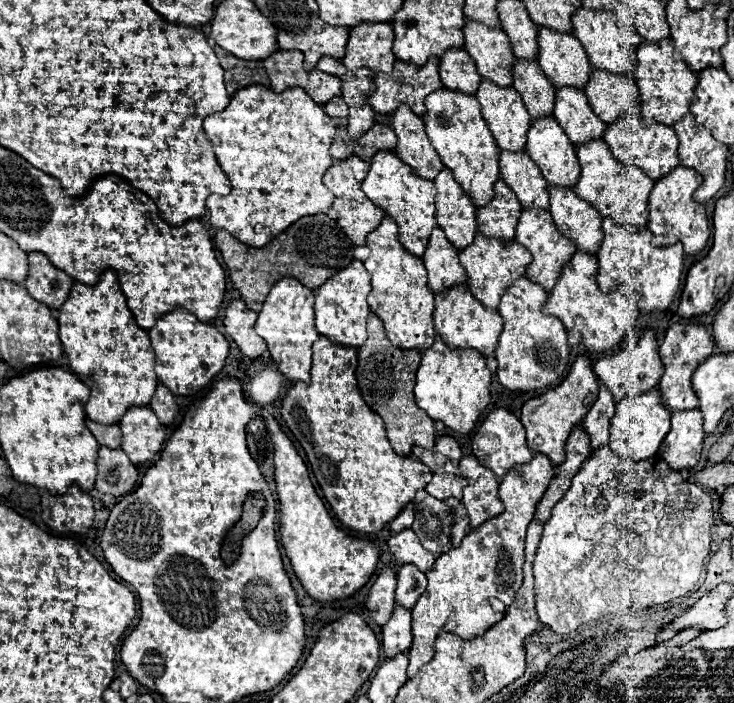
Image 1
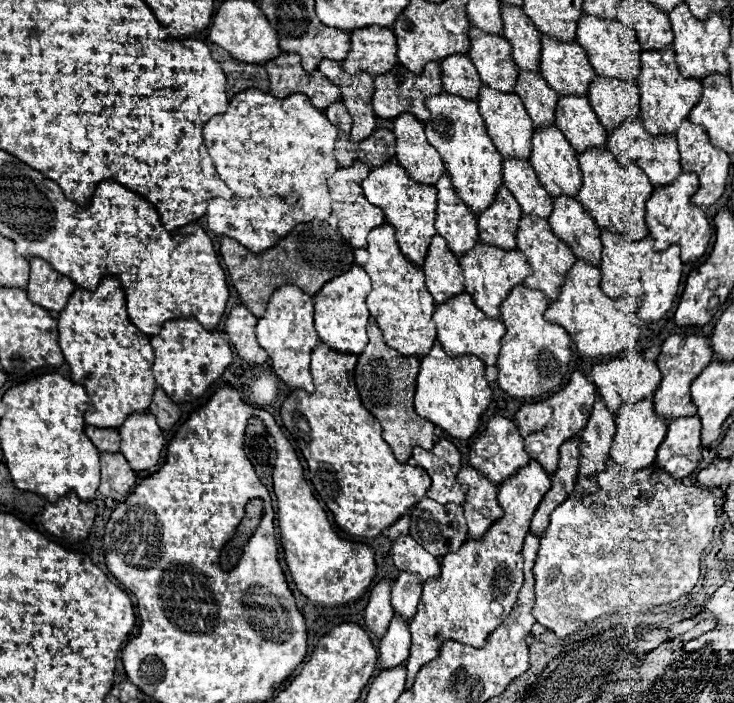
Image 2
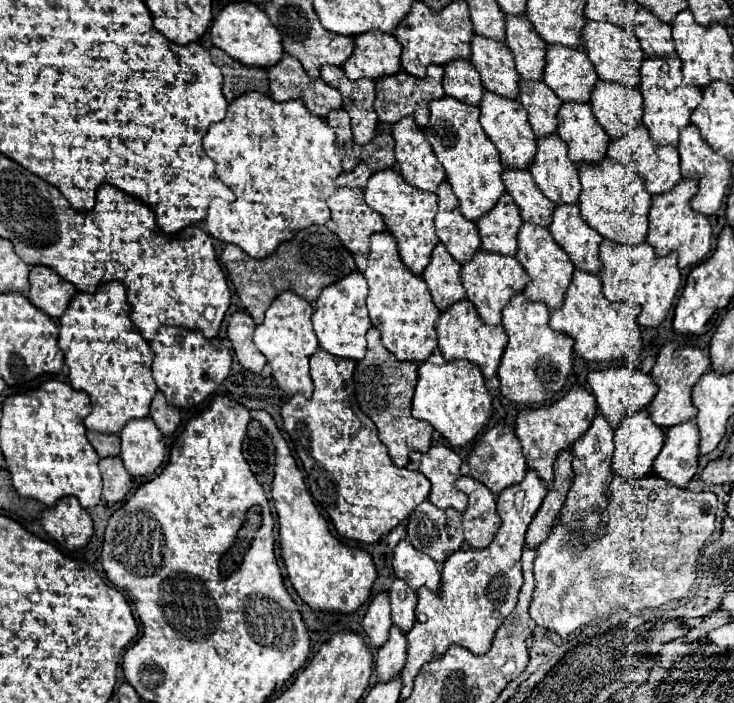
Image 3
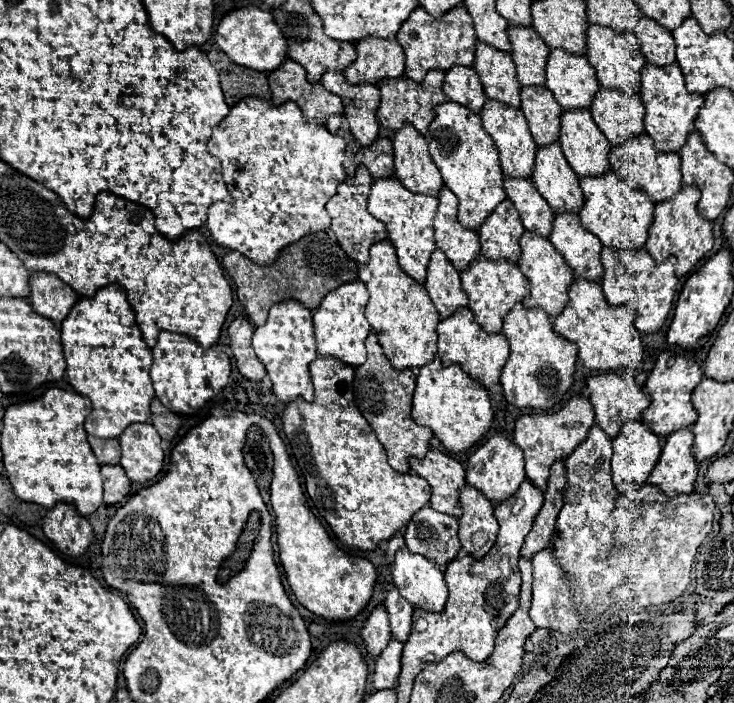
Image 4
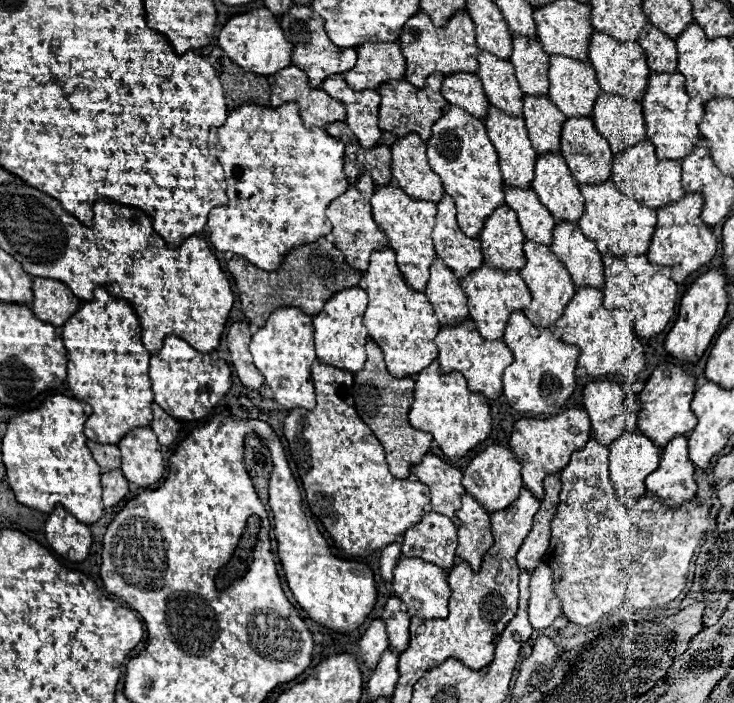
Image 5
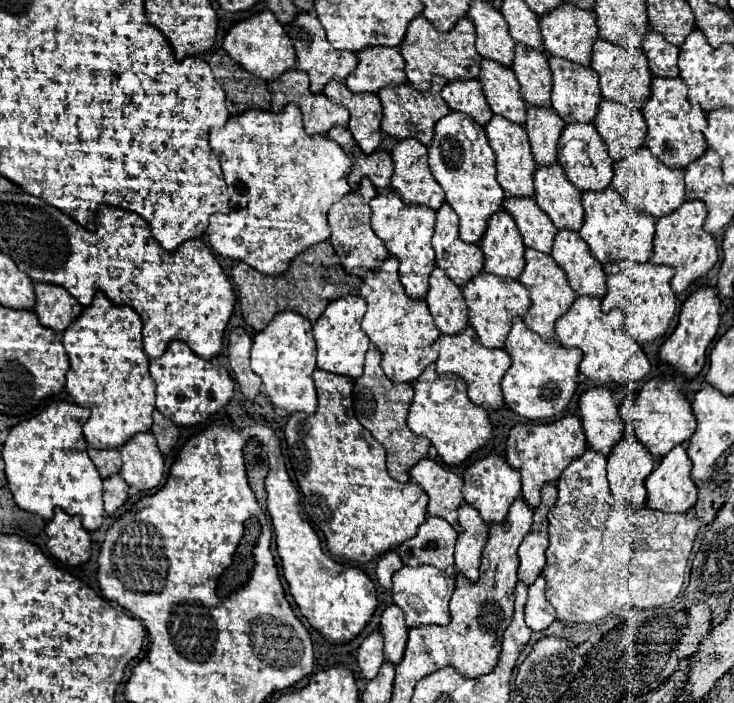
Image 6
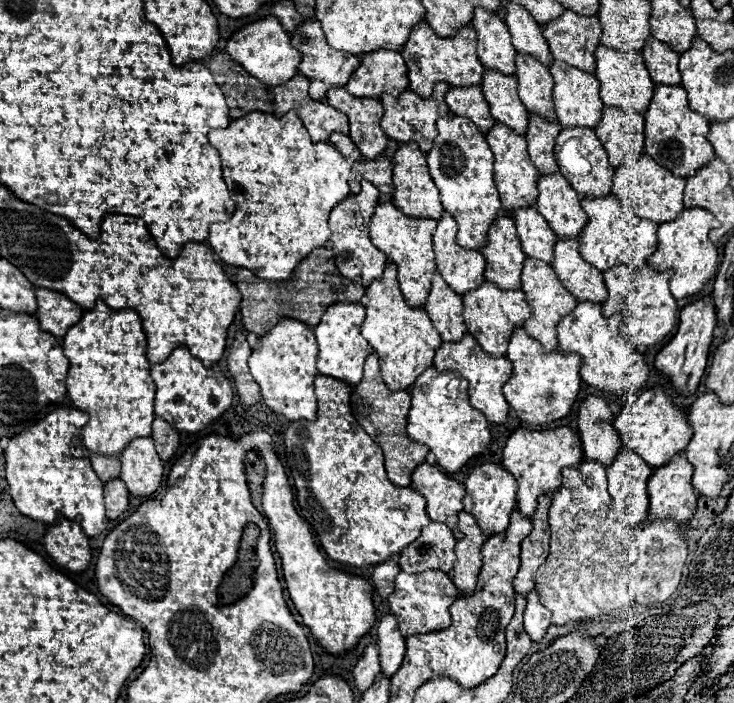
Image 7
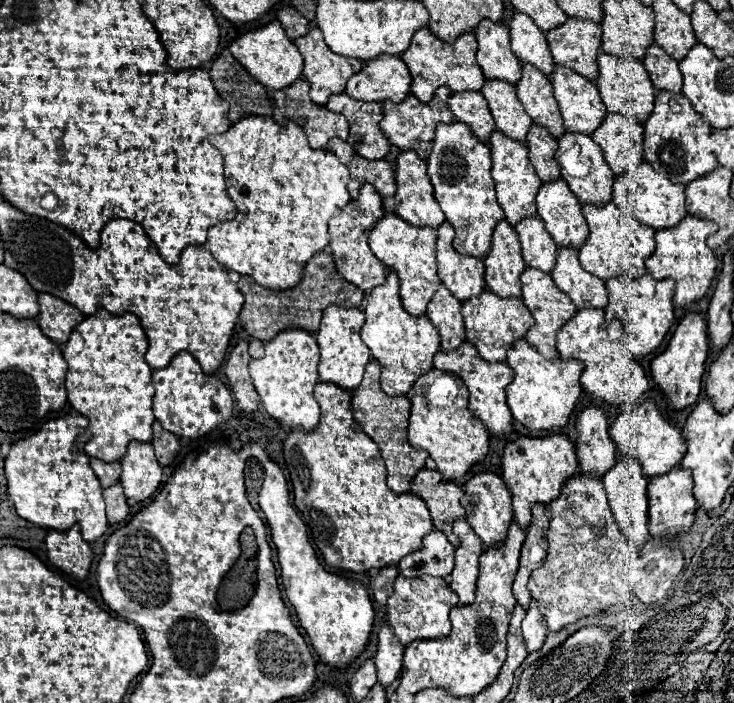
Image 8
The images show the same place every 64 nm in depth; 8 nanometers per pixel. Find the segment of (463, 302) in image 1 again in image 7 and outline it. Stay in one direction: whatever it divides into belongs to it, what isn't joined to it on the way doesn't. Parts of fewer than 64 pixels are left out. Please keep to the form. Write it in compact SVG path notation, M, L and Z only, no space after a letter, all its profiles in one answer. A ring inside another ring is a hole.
M466 334L460 342L456 342L456 344L444 342L438 348L438 352L434 356L434 368L438 372L458 372L462 378L466 378L468 380L470 406L476 408L476 410L480 410L490 424L504 424L508 420L510 406L506 404L506 400L502 396L502 386L512 376L512 364L504 356L502 358L490 358L490 356L486 356L480 350L480 346L476 344L476 340L470 334Z

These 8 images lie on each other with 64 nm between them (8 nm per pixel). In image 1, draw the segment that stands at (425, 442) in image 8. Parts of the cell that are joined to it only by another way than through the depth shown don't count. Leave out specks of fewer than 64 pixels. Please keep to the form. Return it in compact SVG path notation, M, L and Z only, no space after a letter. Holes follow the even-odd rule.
M436 336L432 348L422 354L422 362L416 378L416 404L432 418L440 420L456 434L470 434L484 408L490 404L490 380L486 360L476 350L450 350L440 336Z

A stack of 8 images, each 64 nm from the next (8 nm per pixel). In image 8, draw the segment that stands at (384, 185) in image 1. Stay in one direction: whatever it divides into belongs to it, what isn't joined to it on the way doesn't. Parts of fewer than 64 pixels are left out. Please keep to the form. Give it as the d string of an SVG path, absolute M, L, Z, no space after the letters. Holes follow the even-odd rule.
M386 214L378 220L376 228L370 232L370 248L374 256L400 278L400 298L406 312L414 316L426 316L428 302L434 298L434 290L438 290L436 276L436 232L432 228L414 228L400 220L394 214Z

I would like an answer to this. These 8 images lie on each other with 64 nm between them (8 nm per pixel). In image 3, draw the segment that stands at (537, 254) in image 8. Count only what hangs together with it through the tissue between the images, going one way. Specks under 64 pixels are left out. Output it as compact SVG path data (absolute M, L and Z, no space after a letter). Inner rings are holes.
M504 170L502 182L506 186L506 192L514 198L524 222L542 224L546 228L550 226L556 204L552 204L538 190L528 170Z

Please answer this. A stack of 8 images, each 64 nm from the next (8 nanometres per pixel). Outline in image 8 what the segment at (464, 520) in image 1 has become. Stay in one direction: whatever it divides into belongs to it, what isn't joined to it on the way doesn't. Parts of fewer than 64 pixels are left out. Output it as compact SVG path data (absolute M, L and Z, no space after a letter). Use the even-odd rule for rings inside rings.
M432 530L424 538L424 548L412 552L398 562L398 574L402 576L442 576L446 578L454 568L454 548L446 540L444 532Z

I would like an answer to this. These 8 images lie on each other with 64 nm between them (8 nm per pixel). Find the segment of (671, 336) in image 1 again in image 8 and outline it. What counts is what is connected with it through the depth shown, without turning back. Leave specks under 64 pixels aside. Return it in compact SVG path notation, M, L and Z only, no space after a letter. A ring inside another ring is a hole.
M646 400L640 406L632 408L632 412L618 416L618 420L610 426L608 434L616 446L618 456L634 456L640 460L646 478L664 476L666 472L670 472L670 468L680 464L686 452L686 442L680 436L682 430L676 428L672 420L662 414L652 400Z

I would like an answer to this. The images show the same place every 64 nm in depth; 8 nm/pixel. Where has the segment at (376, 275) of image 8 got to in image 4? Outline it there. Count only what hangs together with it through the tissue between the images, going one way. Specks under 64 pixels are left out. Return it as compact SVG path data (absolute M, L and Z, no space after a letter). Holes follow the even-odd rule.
M358 168L354 178L346 178L346 182L342 182L338 186L338 194L332 196L326 204L326 210L332 218L332 226L330 230L336 234L336 240L340 244L340 248L358 264L368 264L368 250L372 244L386 240L386 228L380 220L376 220L370 212L368 212L368 194L370 194L370 186L374 184L374 178L370 176L370 172L366 168Z

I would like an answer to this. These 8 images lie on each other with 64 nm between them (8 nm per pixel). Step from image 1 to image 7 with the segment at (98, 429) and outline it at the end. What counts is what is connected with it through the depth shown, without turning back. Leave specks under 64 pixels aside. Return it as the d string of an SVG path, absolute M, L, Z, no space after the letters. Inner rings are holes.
M90 454L90 460L92 460L92 468L96 470L98 478L104 484L114 480L114 478L118 478L118 474L120 474L118 456L96 456L96 454Z

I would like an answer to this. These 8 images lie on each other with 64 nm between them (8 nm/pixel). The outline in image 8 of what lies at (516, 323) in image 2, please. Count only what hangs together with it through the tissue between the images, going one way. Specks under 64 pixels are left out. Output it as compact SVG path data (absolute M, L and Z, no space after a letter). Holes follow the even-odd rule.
M518 340L518 344L508 350L506 362L514 370L514 380L506 388L512 416L528 430L558 432L560 428L564 428L582 394L580 374L584 370L584 364L578 360L560 358L546 360L526 340Z

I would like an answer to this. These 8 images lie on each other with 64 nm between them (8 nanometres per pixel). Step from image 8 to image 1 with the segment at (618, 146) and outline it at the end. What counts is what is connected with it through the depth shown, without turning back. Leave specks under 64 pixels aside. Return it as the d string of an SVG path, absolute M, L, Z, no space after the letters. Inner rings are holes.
M594 70L584 92L596 116L606 124L620 120L624 114L636 112L640 106L640 94L634 76L614 76L606 70Z

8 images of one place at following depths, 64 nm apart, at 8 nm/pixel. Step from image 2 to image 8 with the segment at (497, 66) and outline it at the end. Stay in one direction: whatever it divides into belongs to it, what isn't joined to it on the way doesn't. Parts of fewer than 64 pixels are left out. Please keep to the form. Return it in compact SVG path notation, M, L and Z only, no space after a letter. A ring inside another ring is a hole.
M490 80L480 92L488 100L490 112L496 120L496 130L512 140L518 140L520 144L526 144L526 134L532 126L532 118L524 112L516 96L516 88L502 80Z

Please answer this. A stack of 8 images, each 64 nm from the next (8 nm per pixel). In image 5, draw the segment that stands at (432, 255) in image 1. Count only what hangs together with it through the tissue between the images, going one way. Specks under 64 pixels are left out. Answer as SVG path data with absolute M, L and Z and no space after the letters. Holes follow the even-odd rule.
M436 258L430 268L426 296L434 308L440 326L454 326L456 322L460 324L468 318L466 296L460 288L460 282L452 274L452 270L442 264L440 258Z

